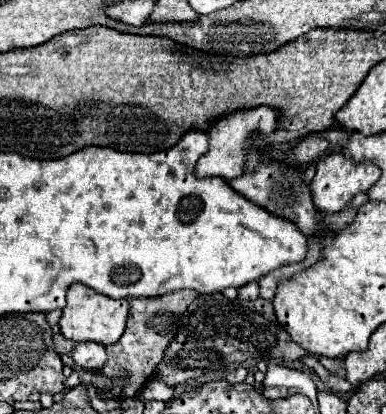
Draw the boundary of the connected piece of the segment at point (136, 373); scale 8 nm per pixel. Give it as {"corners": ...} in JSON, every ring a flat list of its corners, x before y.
{"corners":[[171,292,165,296,155,298,129,298,129,316,127,316,127,328,115,344,109,344,107,350,107,362,103,368,99,368,101,374,107,378,123,378,127,380,121,394,125,398,137,396,137,392,151,380,149,376,155,376,155,368,163,360,163,352,167,350,167,344,175,338,175,332,179,328,179,318,187,310,187,306,197,298,197,292]]}

